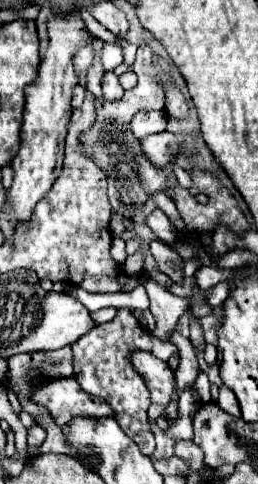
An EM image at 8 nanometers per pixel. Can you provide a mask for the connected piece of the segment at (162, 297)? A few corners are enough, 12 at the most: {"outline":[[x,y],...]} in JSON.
{"outline":[[151,277],[145,279],[149,311],[157,321],[153,335],[163,341],[177,319],[195,301],[205,303],[211,289],[197,299],[175,297]]}

